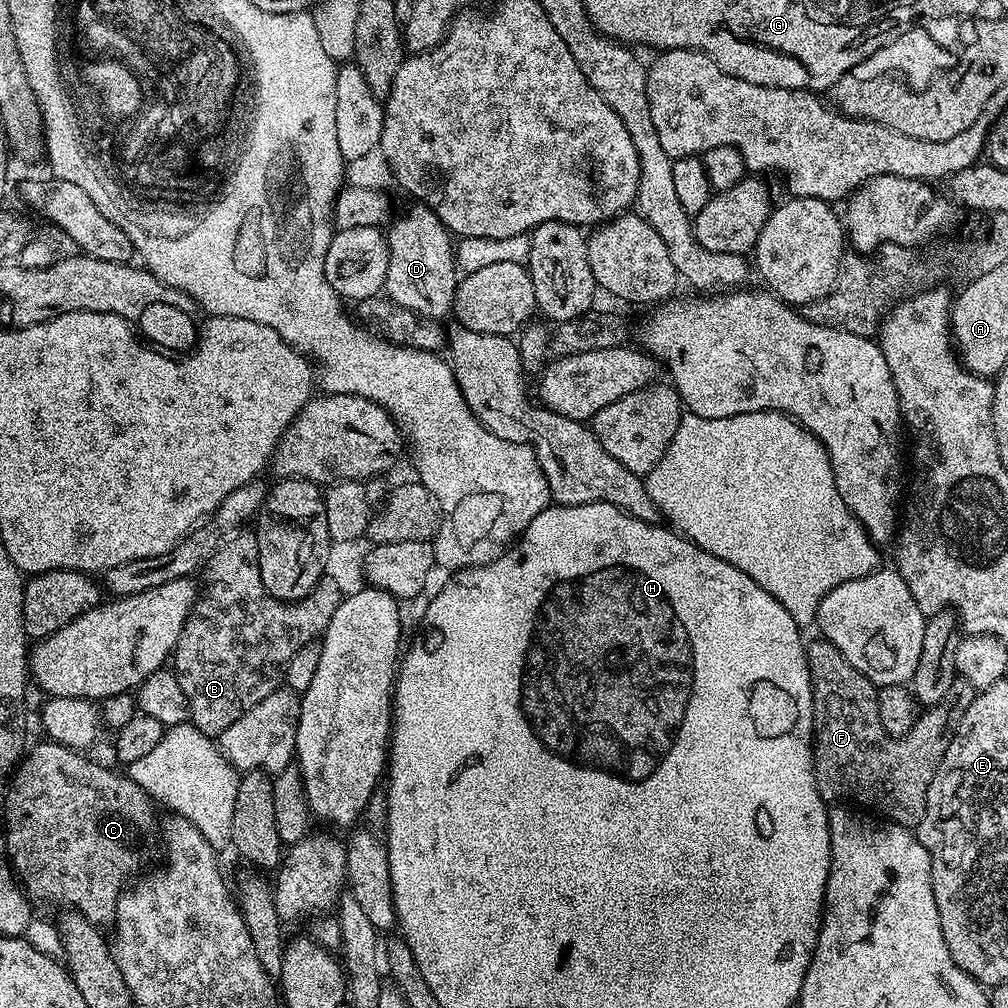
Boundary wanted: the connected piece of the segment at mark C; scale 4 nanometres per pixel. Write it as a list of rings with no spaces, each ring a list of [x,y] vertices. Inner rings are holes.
[[[43,743],[27,749],[6,789],[3,847],[10,867],[33,901],[65,904],[65,909],[81,912],[94,925],[111,925],[120,895],[141,871],[139,868],[151,854],[152,847],[155,844],[157,847],[157,805],[148,792],[123,771],[115,772],[104,764],[95,764],[84,757],[87,755],[83,751],[64,744]]]

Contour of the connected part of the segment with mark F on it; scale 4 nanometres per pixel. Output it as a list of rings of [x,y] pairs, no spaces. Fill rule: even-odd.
[[[816,638],[813,644],[807,645],[806,655],[812,683],[812,769],[816,775],[816,789],[825,801],[851,802],[879,814],[893,824],[915,829],[926,814],[926,798],[934,782],[934,774],[938,774],[938,766],[942,766],[942,758],[946,758],[946,750],[962,718],[966,718],[966,710],[970,710],[970,702],[974,702],[978,689],[970,686],[970,682],[956,679],[942,702],[932,708],[924,708],[917,715],[910,734],[891,736],[882,730],[882,722],[878,719],[877,685],[872,684],[866,674],[854,670],[854,666],[842,658],[842,650],[838,650],[838,646],[823,638]]]

